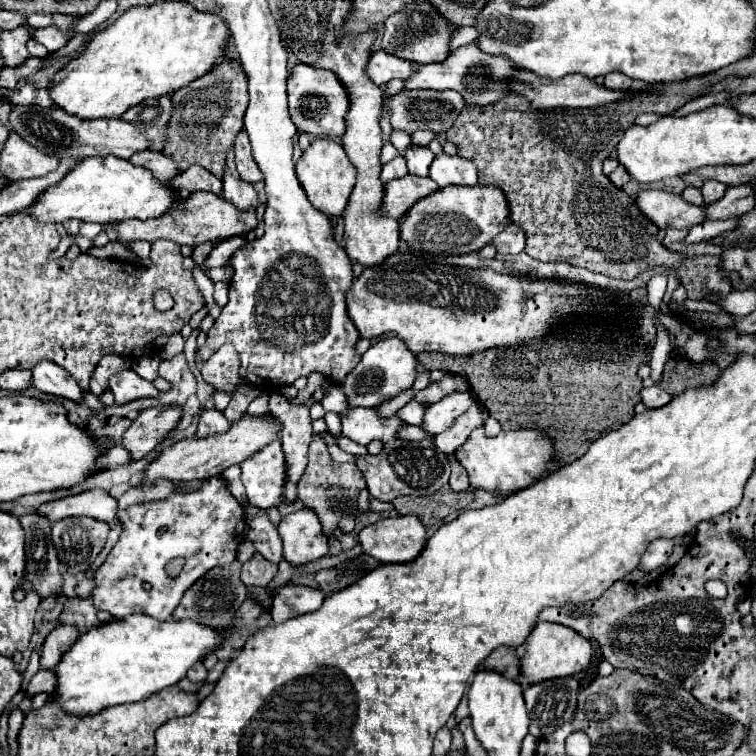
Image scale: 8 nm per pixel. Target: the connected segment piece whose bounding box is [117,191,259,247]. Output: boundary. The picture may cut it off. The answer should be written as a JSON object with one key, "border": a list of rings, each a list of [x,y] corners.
{"border":[[[197,191],[193,195],[189,195],[183,205],[179,209],[173,209],[169,213],[165,213],[163,217],[157,219],[147,219],[147,221],[139,221],[139,219],[131,219],[131,221],[123,221],[117,225],[117,239],[127,245],[133,239],[145,239],[149,243],[157,241],[157,239],[171,239],[175,243],[181,245],[191,245],[197,247],[199,243],[205,241],[225,241],[231,237],[241,237],[249,231],[253,231],[257,227],[257,211],[255,209],[235,209],[235,205],[231,205],[231,201],[223,199],[221,195],[213,195],[207,191]]]}

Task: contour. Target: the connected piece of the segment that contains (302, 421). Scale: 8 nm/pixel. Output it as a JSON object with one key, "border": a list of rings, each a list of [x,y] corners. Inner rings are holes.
{"border":[[[271,393],[269,411],[275,413],[283,423],[281,445],[285,453],[285,465],[287,465],[287,485],[283,485],[285,487],[283,499],[289,503],[295,503],[297,483],[305,471],[307,449],[309,449],[309,443],[313,441],[309,409],[305,405],[291,405],[283,395]]]}

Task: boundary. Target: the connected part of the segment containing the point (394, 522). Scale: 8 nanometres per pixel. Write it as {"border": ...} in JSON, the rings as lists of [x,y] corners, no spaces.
{"border":[[[415,515],[387,517],[383,521],[377,521],[375,525],[365,527],[359,535],[359,543],[363,545],[367,555],[375,557],[381,563],[411,563],[415,557],[419,557],[419,551],[423,551],[427,543],[427,529]]]}

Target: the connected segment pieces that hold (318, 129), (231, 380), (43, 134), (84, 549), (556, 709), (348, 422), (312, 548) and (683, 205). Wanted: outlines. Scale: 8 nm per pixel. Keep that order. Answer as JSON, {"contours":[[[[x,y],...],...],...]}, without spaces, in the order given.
{"contours":[[[[297,63],[287,79],[289,89],[289,113],[297,131],[317,137],[341,137],[345,133],[345,113],[349,109],[349,97],[335,73],[327,69],[315,69]]],[[[223,345],[203,365],[201,375],[205,381],[209,381],[209,385],[213,385],[215,391],[223,391],[233,397],[237,387],[243,383],[243,379],[239,377],[239,353],[235,353],[235,347]]],[[[23,105],[23,107],[13,107],[9,115],[9,129],[21,135],[27,143],[35,145],[47,155],[55,155],[59,159],[63,157],[73,157],[73,159],[83,159],[83,157],[107,157],[115,155],[121,159],[129,159],[133,153],[145,151],[151,147],[151,141],[131,123],[123,119],[91,119],[91,121],[81,121],[75,115],[65,113],[59,107],[37,107],[37,105]]],[[[67,517],[53,525],[53,543],[61,565],[73,573],[85,573],[107,541],[109,525],[89,517]]],[[[563,677],[563,679],[551,679],[543,681],[537,685],[529,685],[525,689],[525,705],[529,713],[529,733],[533,737],[543,737],[545,731],[553,731],[561,727],[565,721],[571,721],[577,705],[577,691],[579,691],[579,681],[573,677]]],[[[347,409],[341,411],[341,425],[343,425],[343,435],[367,445],[373,439],[379,441],[391,441],[395,439],[397,429],[403,425],[403,421],[399,421],[397,417],[389,417],[383,419],[377,415],[375,409]]],[[[311,509],[285,515],[279,523],[279,535],[283,539],[283,559],[291,565],[305,565],[329,553],[329,537]]],[[[641,191],[637,205],[659,229],[691,229],[707,221],[705,207],[691,205],[683,197],[665,191]]]]}

